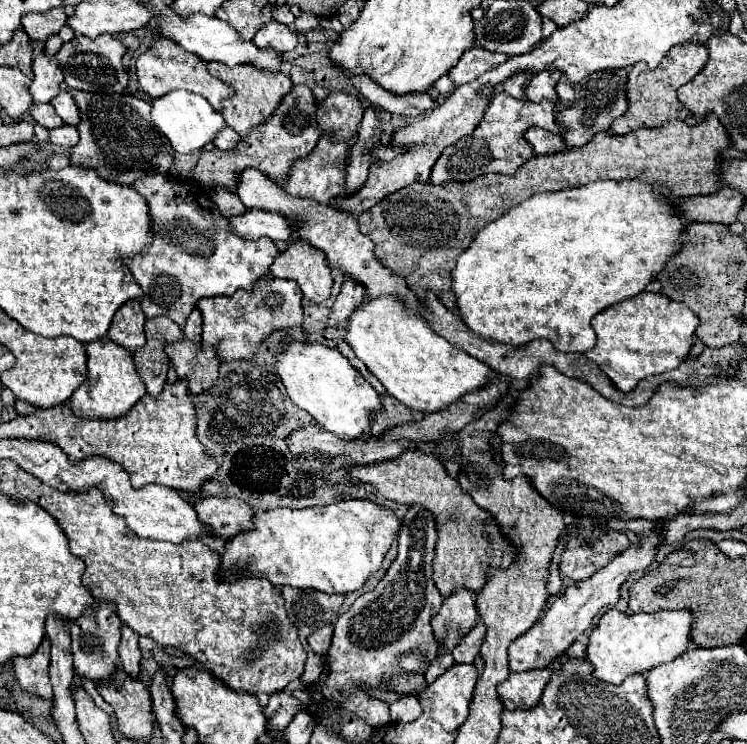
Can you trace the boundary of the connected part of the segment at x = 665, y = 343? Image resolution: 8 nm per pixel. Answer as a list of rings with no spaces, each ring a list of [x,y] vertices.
[[[641,292],[617,306],[611,306],[609,310],[599,312],[591,326],[597,334],[597,344],[587,350],[585,356],[599,364],[621,392],[629,392],[635,390],[639,380],[673,370],[687,358],[699,318],[681,302],[673,302],[663,294]]]

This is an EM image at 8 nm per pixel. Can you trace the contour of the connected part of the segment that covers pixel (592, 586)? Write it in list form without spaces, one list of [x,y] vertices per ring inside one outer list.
[[[651,534],[649,538],[641,538],[639,548],[631,544],[631,550],[627,550],[627,554],[619,554],[619,558],[611,560],[605,568],[597,570],[591,578],[565,588],[551,604],[551,608],[545,612],[545,616],[529,632],[519,636],[509,646],[509,668],[513,672],[547,668],[555,658],[565,654],[567,648],[591,626],[593,616],[601,608],[613,606],[619,600],[619,586],[627,580],[627,576],[637,570],[645,570],[651,564],[657,548],[659,548],[659,538],[655,534]]]

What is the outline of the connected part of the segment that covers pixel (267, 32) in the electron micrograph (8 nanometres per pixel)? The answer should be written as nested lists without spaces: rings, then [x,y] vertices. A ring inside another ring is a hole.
[[[273,20],[273,22],[263,24],[259,28],[253,42],[259,48],[275,48],[275,50],[281,50],[281,52],[289,52],[297,46],[297,32],[293,32],[289,26]]]

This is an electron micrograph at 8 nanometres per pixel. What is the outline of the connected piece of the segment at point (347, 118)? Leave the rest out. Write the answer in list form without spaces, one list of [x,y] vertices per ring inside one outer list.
[[[331,92],[317,110],[317,122],[327,134],[335,132],[337,138],[349,140],[363,118],[363,104],[357,96],[347,92]]]

